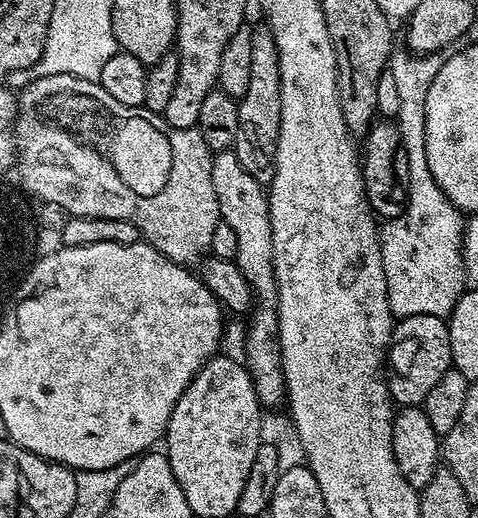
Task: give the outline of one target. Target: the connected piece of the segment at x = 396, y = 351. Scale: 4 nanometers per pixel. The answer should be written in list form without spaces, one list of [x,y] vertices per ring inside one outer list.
[[[416,314],[401,317],[390,336],[388,383],[390,398],[398,406],[425,405],[428,394],[446,372],[451,371],[450,325],[441,316]]]

